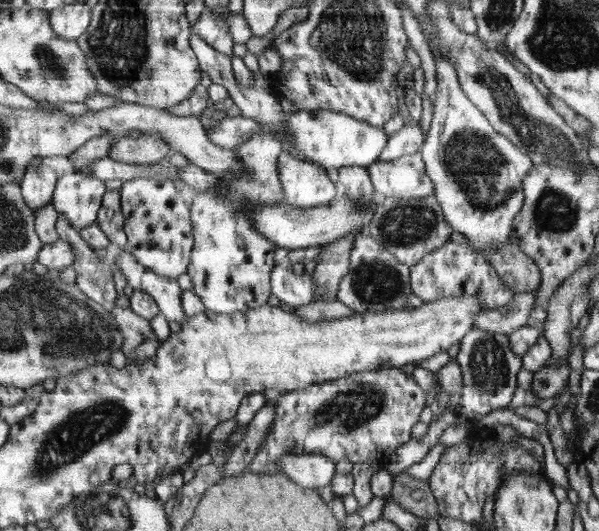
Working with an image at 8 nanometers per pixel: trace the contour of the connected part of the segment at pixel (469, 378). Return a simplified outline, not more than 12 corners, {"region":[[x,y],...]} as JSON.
{"region":[[509,336],[461,341],[460,419],[505,409],[523,368]]}

